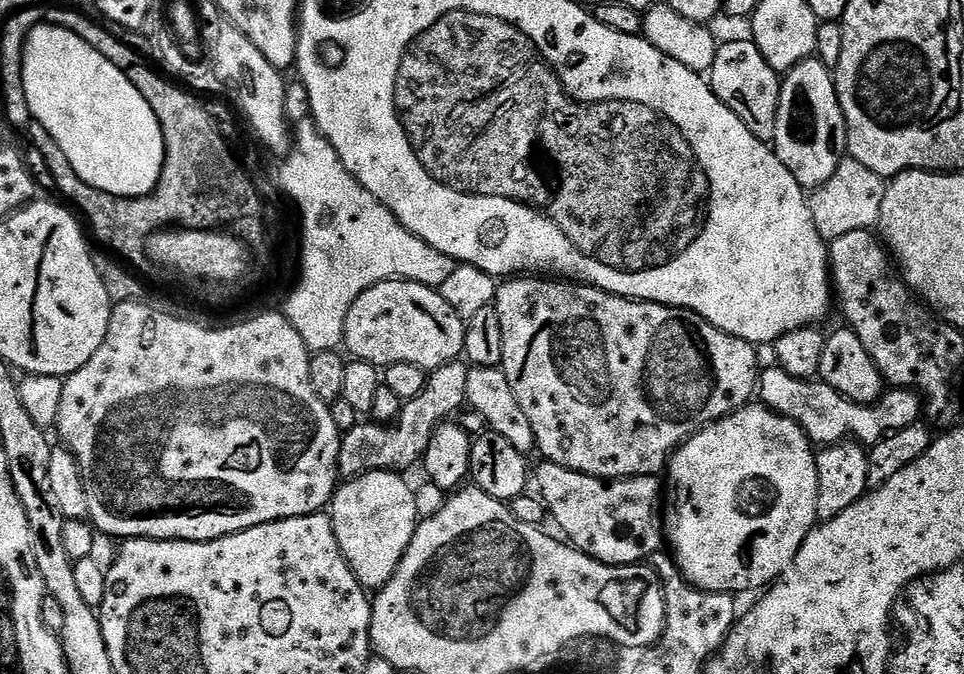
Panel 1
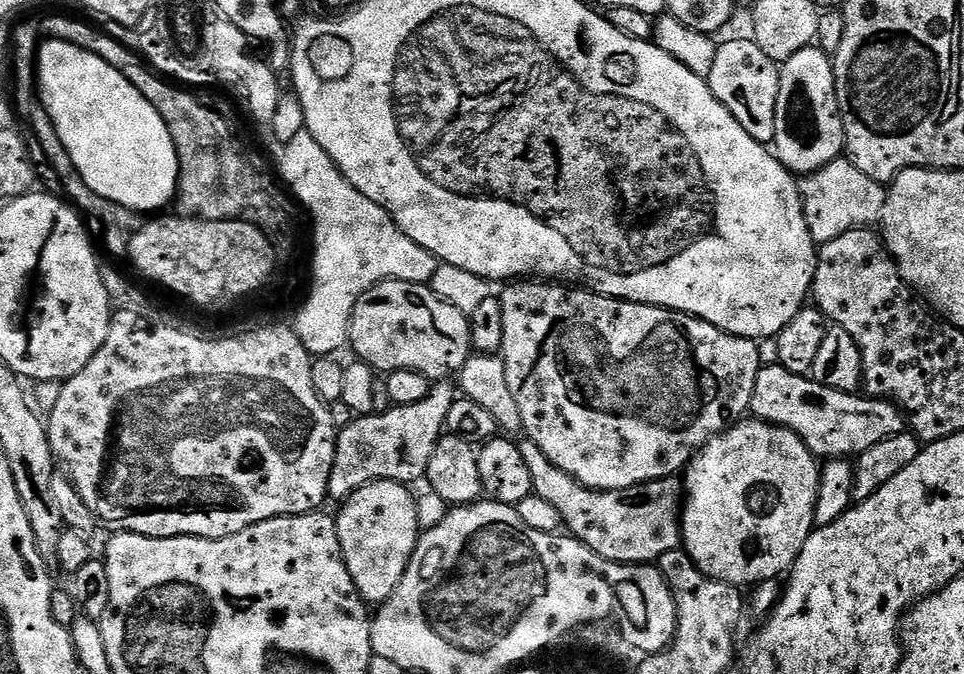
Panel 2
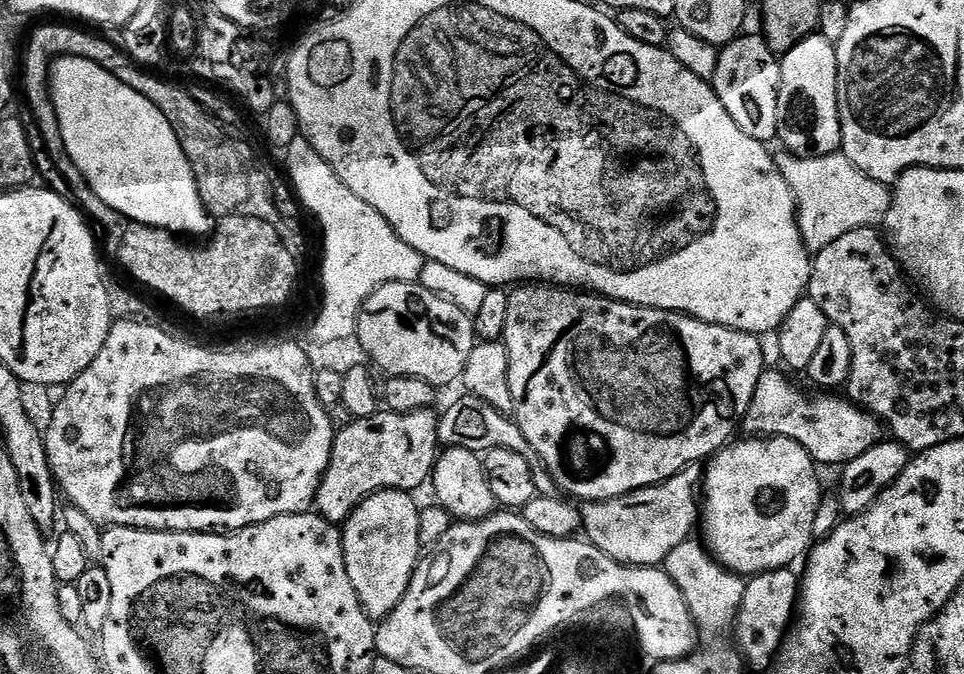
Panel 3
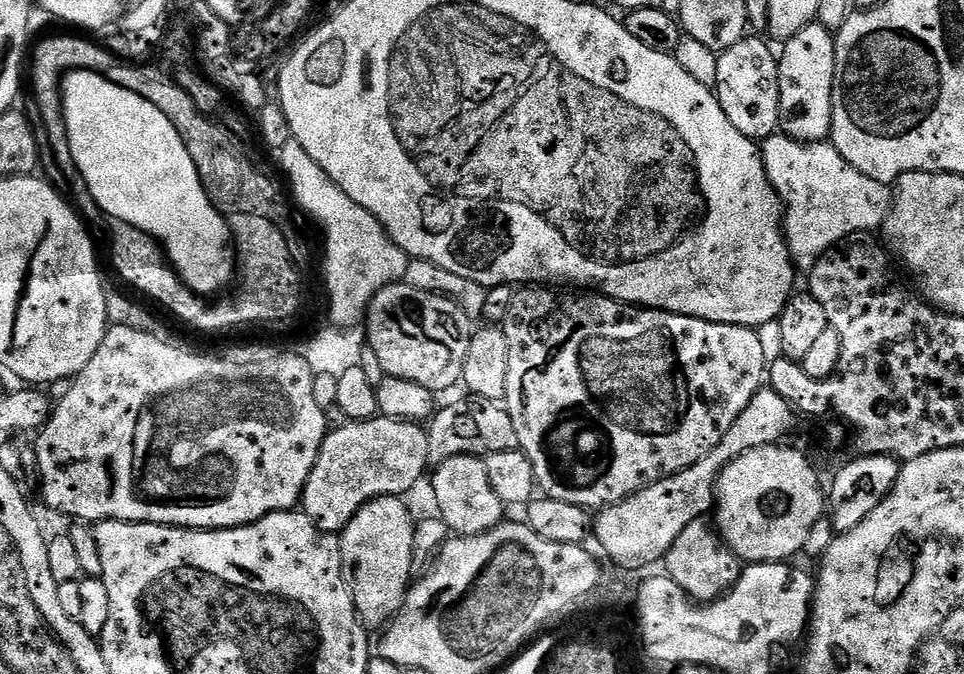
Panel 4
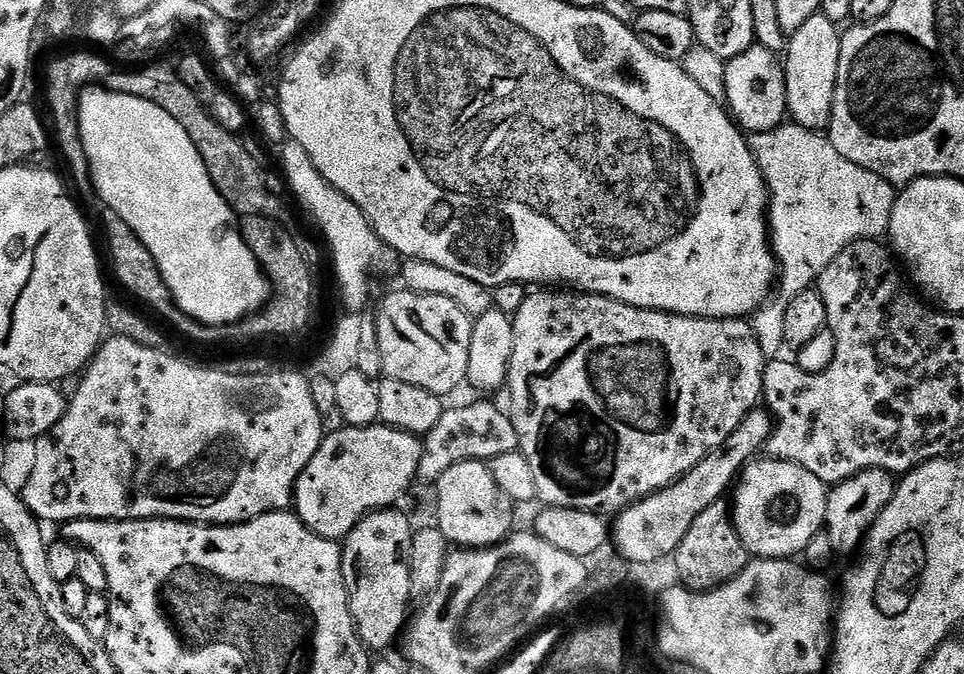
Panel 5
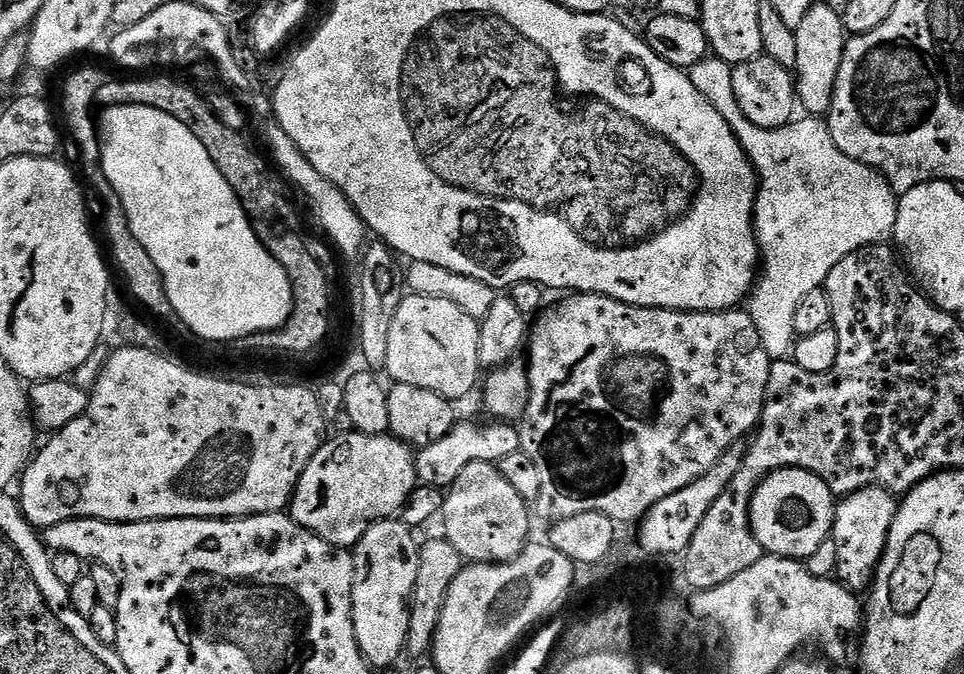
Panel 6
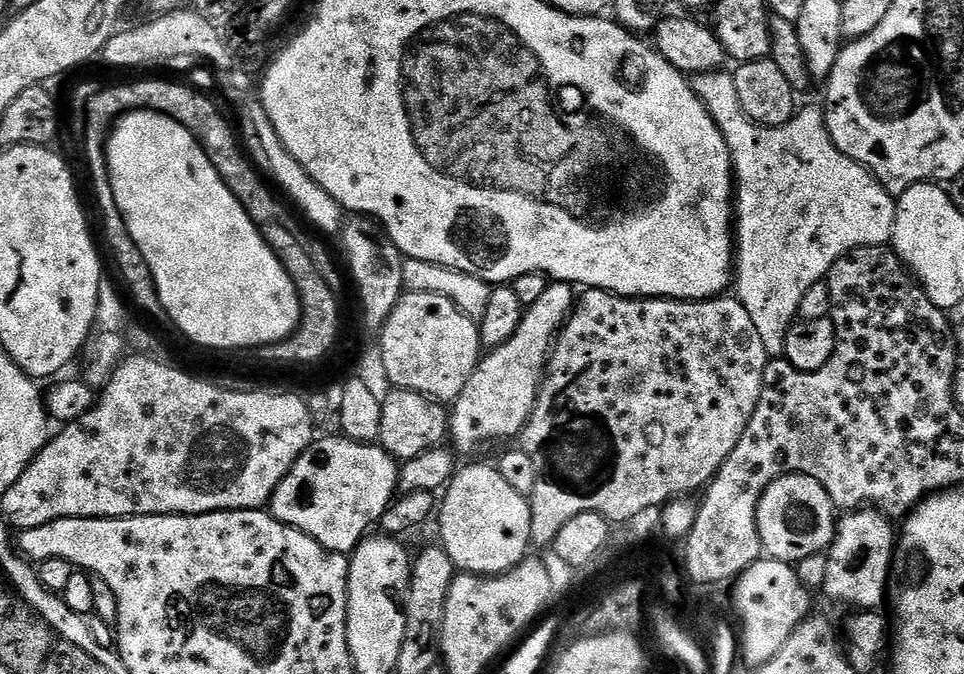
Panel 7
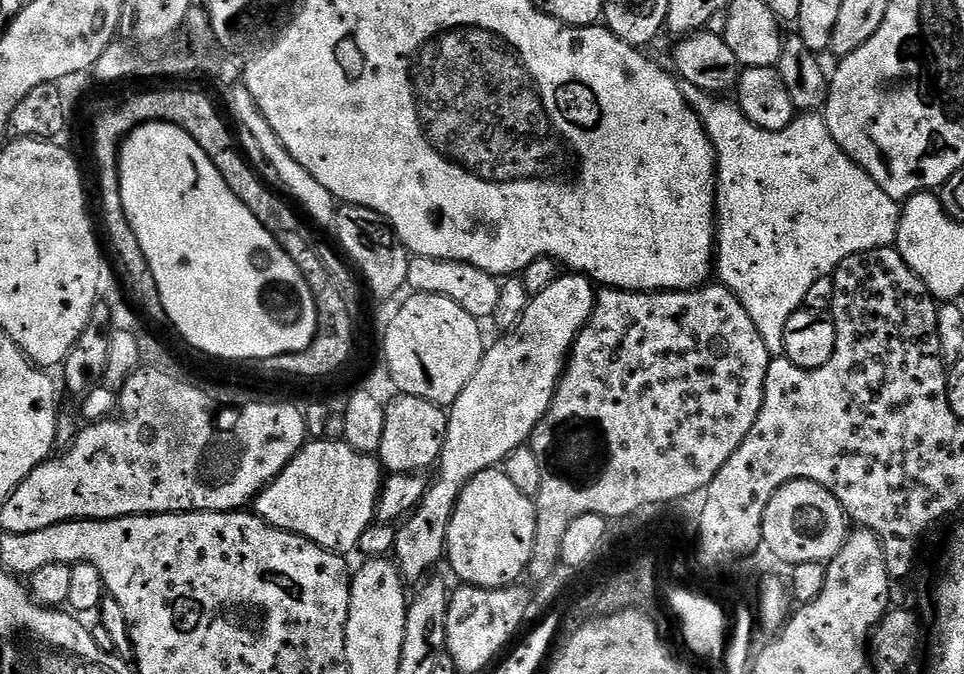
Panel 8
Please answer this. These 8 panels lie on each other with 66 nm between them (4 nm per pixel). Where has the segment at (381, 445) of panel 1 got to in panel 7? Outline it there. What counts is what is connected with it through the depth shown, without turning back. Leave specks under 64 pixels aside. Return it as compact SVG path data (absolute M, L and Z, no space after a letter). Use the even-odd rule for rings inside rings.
M346 435L324 436L310 445L294 462L290 474L280 480L278 490L274 490L270 501L270 515L278 522L291 528L302 530L310 538L317 540L326 550L351 554L356 545L369 535L375 520L384 516L384 511L391 509L394 504L392 491L397 491L400 483L398 461L379 443L363 444L351 440Z

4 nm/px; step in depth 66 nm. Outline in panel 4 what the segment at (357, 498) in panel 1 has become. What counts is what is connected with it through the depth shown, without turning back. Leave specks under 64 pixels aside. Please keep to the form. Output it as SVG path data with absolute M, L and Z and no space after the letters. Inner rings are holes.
M399 496L371 500L339 533L344 570L361 620L369 629L383 629L400 611L413 583L412 564L417 563L414 512Z

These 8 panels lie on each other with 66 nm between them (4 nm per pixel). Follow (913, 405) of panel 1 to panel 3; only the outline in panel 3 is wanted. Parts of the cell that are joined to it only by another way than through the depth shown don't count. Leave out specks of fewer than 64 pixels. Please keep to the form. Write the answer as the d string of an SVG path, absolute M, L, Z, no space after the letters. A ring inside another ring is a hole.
M765 370L754 386L754 398L744 415L743 431L752 438L779 438L798 442L807 450L817 465L837 464L843 466L862 458L866 450L885 439L886 429L879 418L840 394L816 394L811 396L799 388L783 371Z

